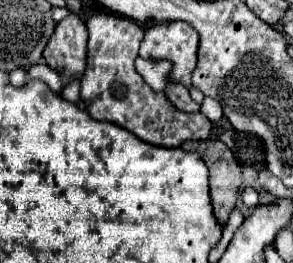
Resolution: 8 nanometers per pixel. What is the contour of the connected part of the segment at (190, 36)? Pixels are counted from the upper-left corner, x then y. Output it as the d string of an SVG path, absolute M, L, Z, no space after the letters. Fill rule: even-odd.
M170 21L170 23L158 23L150 29L146 29L144 41L140 45L140 57L144 59L168 59L174 63L172 69L172 79L178 83L184 83L190 91L192 99L199 105L202 104L205 96L191 84L192 71L196 69L196 55L198 55L198 45L200 45L200 37L196 33L196 29L192 25L188 25L186 21Z

